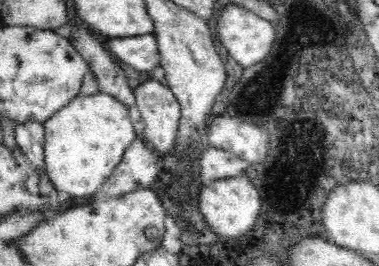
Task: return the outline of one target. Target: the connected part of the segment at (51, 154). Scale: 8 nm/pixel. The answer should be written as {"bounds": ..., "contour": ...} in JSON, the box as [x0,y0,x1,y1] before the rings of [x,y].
{"bounds":[43,91,139,198],"contour":[[[100,91],[94,95],[78,94],[43,125],[46,174],[56,190],[74,198],[100,194],[102,185],[139,135],[130,118],[129,107]]]}

